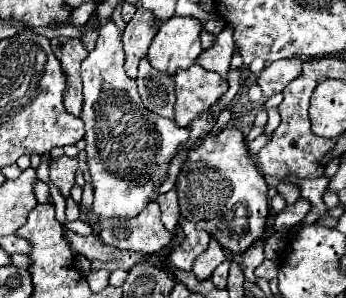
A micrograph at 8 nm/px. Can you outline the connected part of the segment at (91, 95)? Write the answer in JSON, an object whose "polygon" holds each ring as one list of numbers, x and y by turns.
{"polygon":[[109,21,99,29,95,49,81,63,83,79,83,109,85,121,85,151,93,183,93,213,101,217,117,217,121,221,137,217,149,203,157,201,159,187,167,179,169,163,183,143,189,141,189,129,177,127,149,111,141,103,135,79,123,69,125,53,119,27]]}

